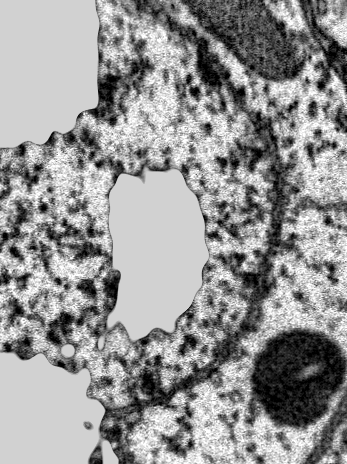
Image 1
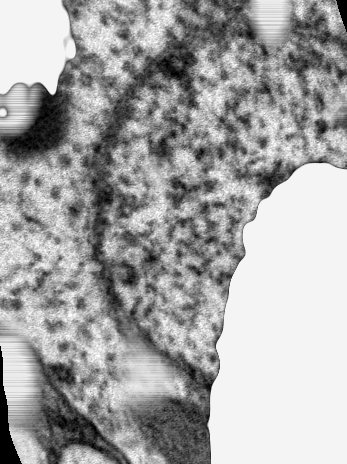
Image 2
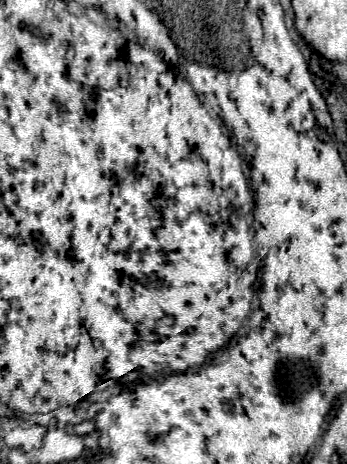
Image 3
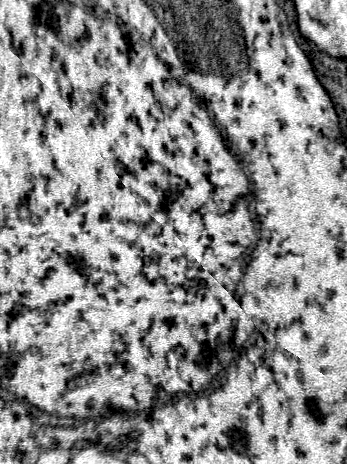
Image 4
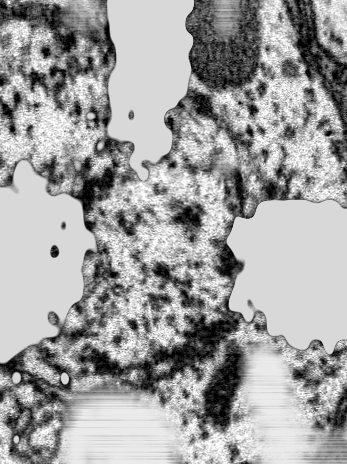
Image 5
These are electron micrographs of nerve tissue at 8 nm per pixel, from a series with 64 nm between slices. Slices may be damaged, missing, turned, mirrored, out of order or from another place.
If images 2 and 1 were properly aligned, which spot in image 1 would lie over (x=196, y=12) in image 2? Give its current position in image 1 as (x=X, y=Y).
(x=110, y=427)

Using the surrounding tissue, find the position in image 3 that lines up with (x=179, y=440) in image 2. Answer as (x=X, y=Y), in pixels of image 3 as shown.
(x=226, y=26)

